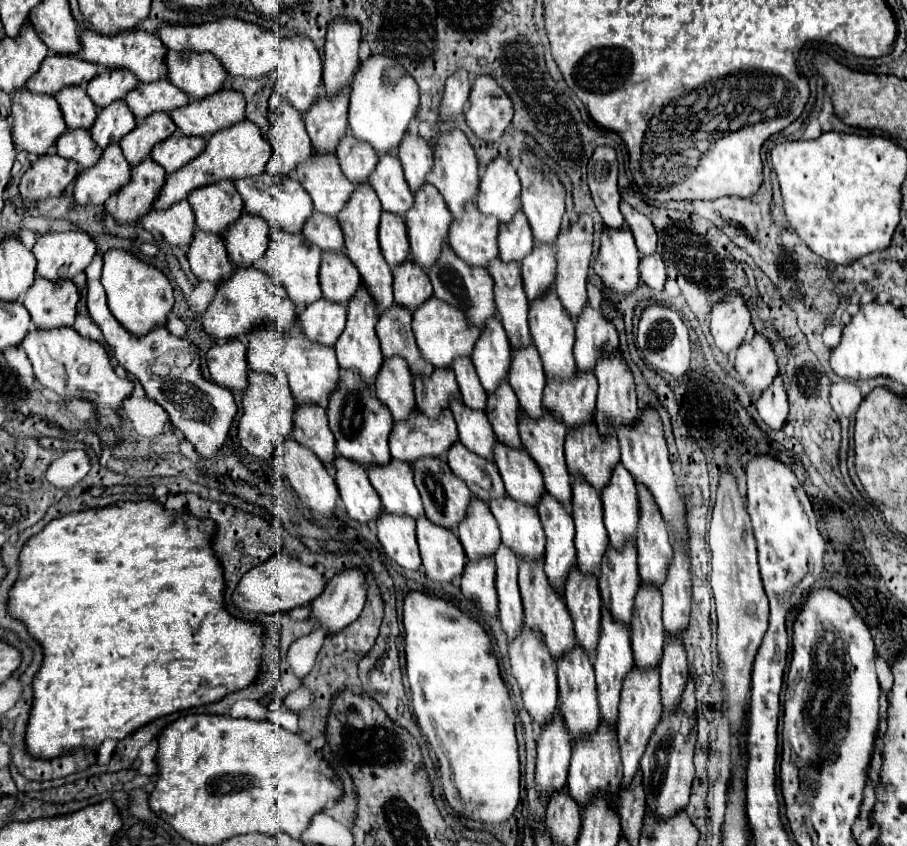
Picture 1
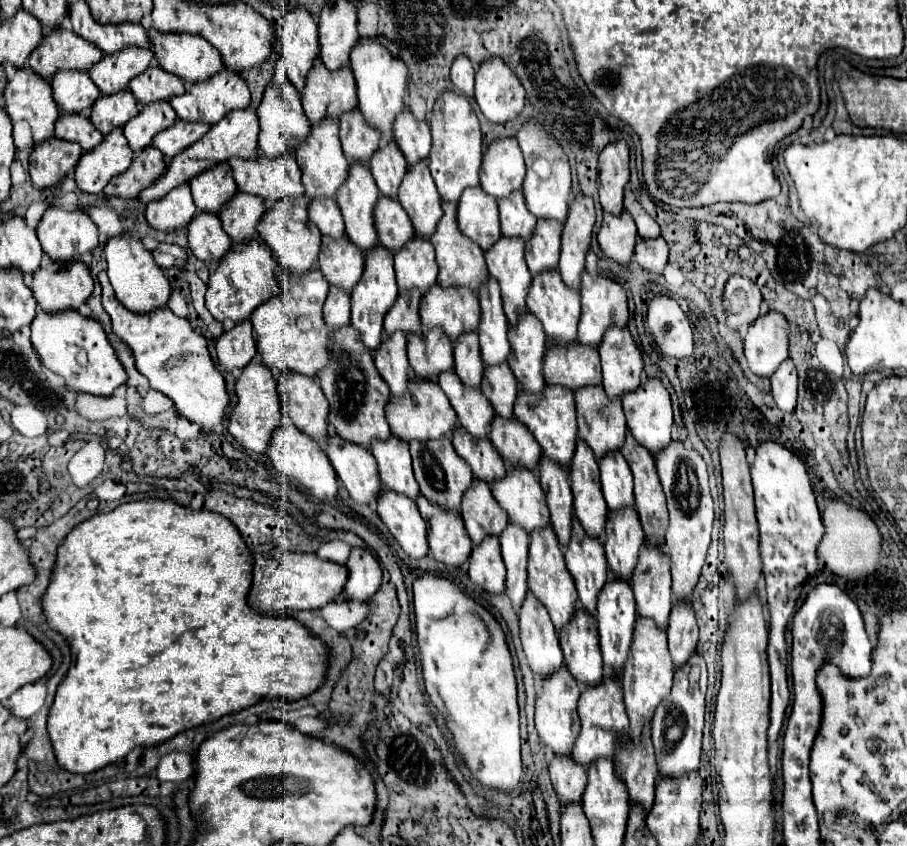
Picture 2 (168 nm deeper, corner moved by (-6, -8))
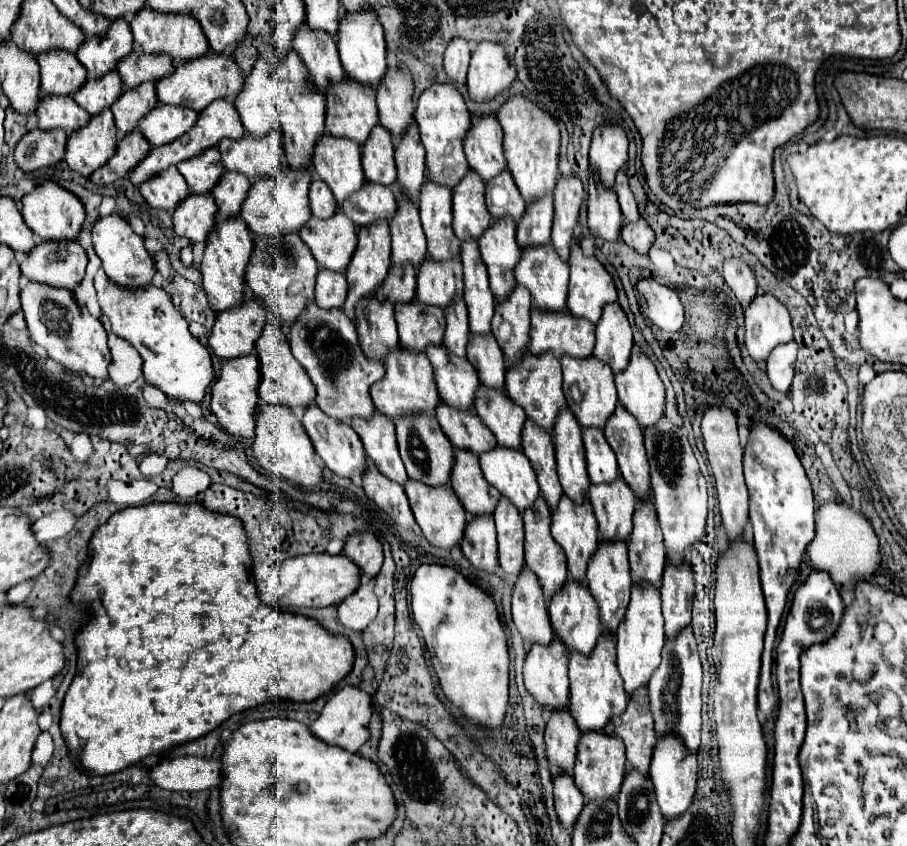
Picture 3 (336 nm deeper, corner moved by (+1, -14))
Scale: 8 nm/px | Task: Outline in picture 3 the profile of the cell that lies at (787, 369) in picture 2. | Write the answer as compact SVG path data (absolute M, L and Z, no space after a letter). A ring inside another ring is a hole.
M791 340L787 344L779 344L767 358L767 374L775 390L787 392L793 380L793 368L797 360L797 344Z

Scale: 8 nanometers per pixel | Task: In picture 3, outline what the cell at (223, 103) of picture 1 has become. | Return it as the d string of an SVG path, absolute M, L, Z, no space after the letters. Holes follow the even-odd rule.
M209 50L207 54L203 54L203 58L195 58L195 62L183 62L183 66L175 66L175 74L161 78L157 82L157 98L165 104L189 106L195 112L201 112L207 104L211 104L217 98L239 94L241 88L243 88L243 72L237 66L235 58L227 54L215 54L213 50Z

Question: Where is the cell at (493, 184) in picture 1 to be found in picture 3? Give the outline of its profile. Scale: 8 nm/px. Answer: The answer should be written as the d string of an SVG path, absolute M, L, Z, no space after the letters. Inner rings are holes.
M495 114L475 118L463 140L469 166L487 182L507 168L503 154L503 130Z

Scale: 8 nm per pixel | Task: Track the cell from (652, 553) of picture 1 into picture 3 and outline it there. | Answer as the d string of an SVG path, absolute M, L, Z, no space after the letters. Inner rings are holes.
M617 402L615 414L611 414L603 432L617 456L621 476L633 488L637 500L645 498L651 490L651 482L649 462L643 446L643 430L637 426L635 418L631 418L631 414L627 414L627 410L623 410L623 406Z

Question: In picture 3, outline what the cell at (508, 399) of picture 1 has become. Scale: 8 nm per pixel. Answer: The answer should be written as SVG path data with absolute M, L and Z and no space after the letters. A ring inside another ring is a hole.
M469 334L467 360L477 368L481 384L491 388L505 386L505 362L493 334L487 338L475 338L475 334Z

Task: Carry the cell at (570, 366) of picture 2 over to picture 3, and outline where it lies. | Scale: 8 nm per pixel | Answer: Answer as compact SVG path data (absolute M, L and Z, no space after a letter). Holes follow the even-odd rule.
M531 310L529 350L533 354L553 350L555 354L587 358L593 354L593 346L595 326L585 318L571 318L569 310L563 310L563 314L539 314L539 310Z

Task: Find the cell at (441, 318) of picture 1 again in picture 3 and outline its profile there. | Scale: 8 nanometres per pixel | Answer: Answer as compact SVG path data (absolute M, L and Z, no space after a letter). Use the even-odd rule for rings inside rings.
M427 256L427 262L419 266L417 270L417 300L425 304L435 304L441 308L447 308L451 302L455 302L463 294L463 274L461 274L461 258L455 258L455 262L431 262Z

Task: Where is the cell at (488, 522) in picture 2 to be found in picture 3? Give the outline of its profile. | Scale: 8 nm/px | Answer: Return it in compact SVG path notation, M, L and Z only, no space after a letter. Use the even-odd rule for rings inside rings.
M455 450L451 486L471 516L491 514L501 498L499 490L485 482L479 468L479 458L471 458L471 454L459 454L459 450Z

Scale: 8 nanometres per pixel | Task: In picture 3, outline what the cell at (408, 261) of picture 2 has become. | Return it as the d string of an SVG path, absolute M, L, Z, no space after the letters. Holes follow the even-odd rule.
M395 188L395 198L399 202L399 210L395 210L395 218L389 222L391 230L391 240L393 240L393 252L391 252L391 262L403 266L405 262L419 264L427 256L427 242L425 234L421 228L419 220L419 208L411 206L407 198L399 198L399 188Z

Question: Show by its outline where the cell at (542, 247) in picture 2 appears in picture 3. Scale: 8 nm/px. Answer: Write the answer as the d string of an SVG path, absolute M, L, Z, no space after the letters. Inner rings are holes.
M539 198L539 202L531 202L527 206L523 218L517 224L517 244L525 246L539 246L551 240L551 222L553 222L553 198Z

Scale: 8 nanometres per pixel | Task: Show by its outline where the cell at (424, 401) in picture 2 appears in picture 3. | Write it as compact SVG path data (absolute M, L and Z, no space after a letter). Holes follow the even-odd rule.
M401 346L391 350L387 356L387 372L385 378L371 386L371 398L379 412L387 414L395 420L399 414L413 414L413 412L433 412L439 404L439 392L435 390L435 378L431 370L431 362L427 362L427 354L407 354Z

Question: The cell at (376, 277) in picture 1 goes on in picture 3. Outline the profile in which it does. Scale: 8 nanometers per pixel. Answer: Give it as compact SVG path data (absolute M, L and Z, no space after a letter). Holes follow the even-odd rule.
M325 134L323 142L315 146L313 168L333 190L337 204L359 190L365 180L361 170L361 146L347 142L347 138L331 138L331 134Z

